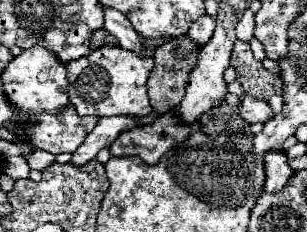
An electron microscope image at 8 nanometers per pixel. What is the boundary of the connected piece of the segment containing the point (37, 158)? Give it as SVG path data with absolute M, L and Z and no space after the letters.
M36 149L36 153L32 153L32 157L28 157L28 165L30 165L30 169L44 171L48 165L52 165L52 155L48 151Z

